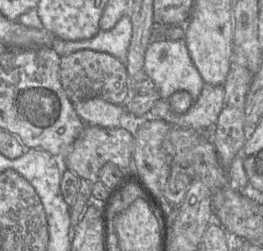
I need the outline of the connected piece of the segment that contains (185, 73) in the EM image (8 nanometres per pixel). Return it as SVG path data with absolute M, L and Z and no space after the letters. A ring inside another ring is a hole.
M154 37L146 49L143 70L154 81L163 99L168 99L175 92L184 90L190 93L195 101L205 83L191 59L185 39L169 40Z

